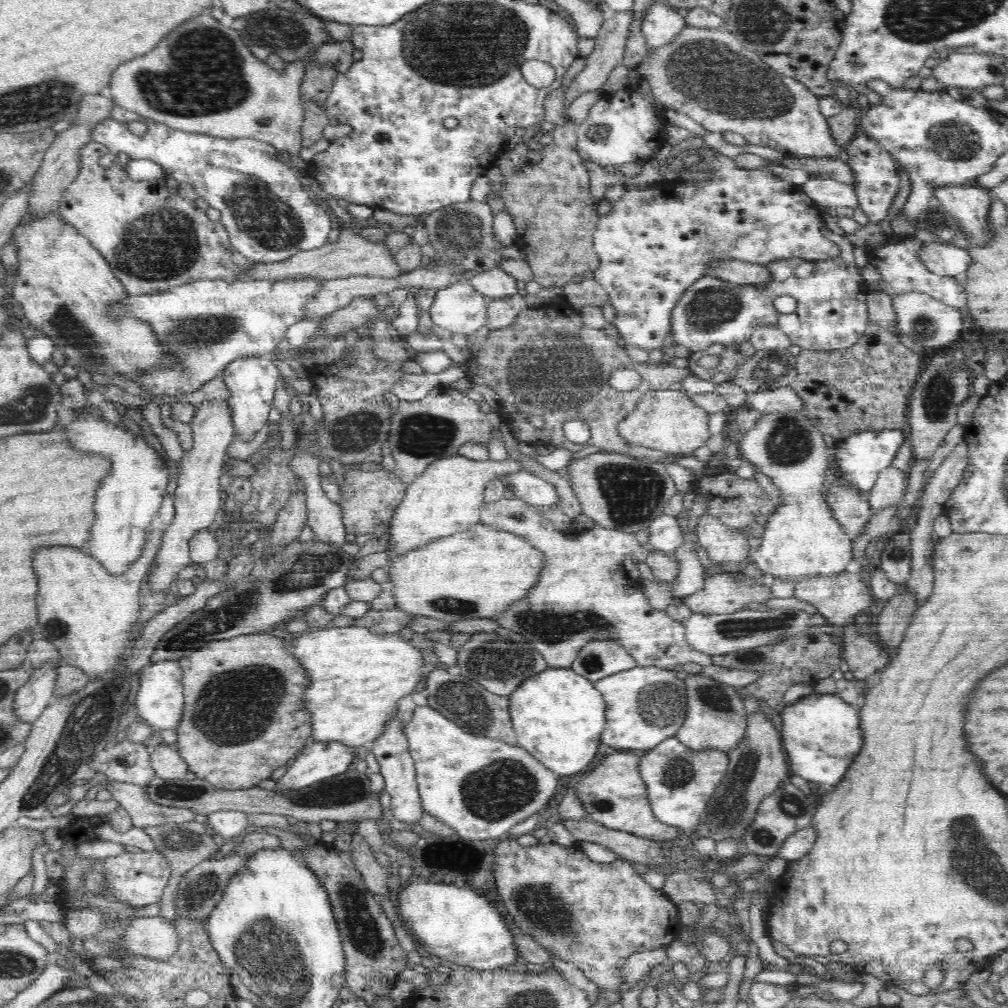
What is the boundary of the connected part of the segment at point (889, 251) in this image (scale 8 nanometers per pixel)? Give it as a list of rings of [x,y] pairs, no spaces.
[[[924,233],[924,235],[913,236],[912,241],[905,239],[891,244],[890,240],[888,240],[876,248],[866,248],[867,262],[874,266],[881,276],[878,291],[888,295],[890,298],[894,294],[902,292],[923,292],[964,313],[968,311],[967,294],[964,286],[960,285],[954,277],[942,277],[926,270],[922,259],[918,257],[920,248],[925,243],[928,243],[930,239],[931,236]]]

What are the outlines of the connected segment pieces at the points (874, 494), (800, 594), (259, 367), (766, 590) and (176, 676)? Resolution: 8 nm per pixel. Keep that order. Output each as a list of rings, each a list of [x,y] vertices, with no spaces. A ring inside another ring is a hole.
[[[890,467],[880,471],[868,496],[873,512],[880,512],[892,504],[898,504],[904,496],[907,482],[908,473],[903,470]]]
[[[851,568],[840,572],[838,576],[812,576],[812,578],[802,578],[795,582],[794,598],[812,605],[816,613],[825,617],[825,621],[838,630],[853,623],[855,617],[862,612],[868,612],[872,606],[873,595],[868,587],[862,583],[857,574],[857,570]]]
[[[270,355],[250,356],[234,360],[226,366],[224,382],[231,398],[228,400],[235,438],[242,442],[252,442],[256,434],[264,428],[268,413],[272,409],[274,393],[280,384],[281,373],[271,362]]]
[[[725,572],[716,575],[708,573],[704,578],[704,588],[683,600],[692,613],[724,615],[748,610],[744,608],[745,604],[761,603],[772,597],[769,582],[762,585],[746,577],[746,582],[741,583]]]
[[[179,661],[149,663],[140,670],[140,686],[135,697],[135,705],[139,710],[139,716],[144,718],[156,733],[160,730],[176,730],[180,724],[185,702],[182,677]]]

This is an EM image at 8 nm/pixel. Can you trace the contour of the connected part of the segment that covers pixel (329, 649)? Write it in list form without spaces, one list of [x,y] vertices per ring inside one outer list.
[[[356,625],[349,627],[326,627],[311,629],[308,632],[298,634],[298,637],[290,637],[287,640],[290,653],[304,668],[308,668],[312,686],[306,692],[308,708],[312,714],[312,728],[310,740],[320,742],[340,741],[345,745],[359,747],[370,745],[382,734],[384,724],[392,720],[398,712],[398,702],[413,694],[415,691],[423,691],[427,667],[424,666],[422,653],[410,641],[397,633],[374,634],[369,628]]]

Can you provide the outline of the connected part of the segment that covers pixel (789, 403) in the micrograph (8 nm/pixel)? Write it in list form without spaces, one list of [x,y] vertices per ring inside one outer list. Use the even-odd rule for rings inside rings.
[[[784,386],[775,390],[747,393],[747,408],[758,410],[762,415],[788,412],[803,413],[805,403],[798,397],[791,386]]]

